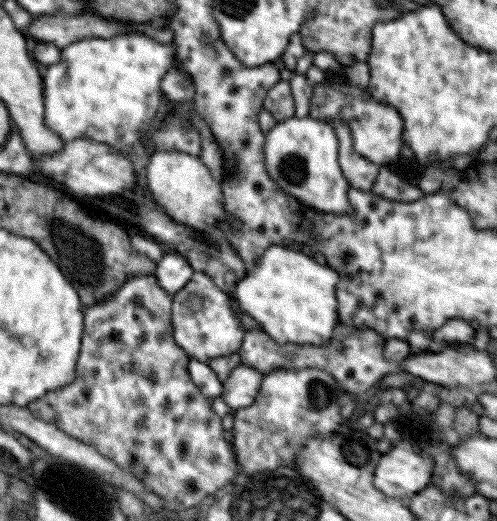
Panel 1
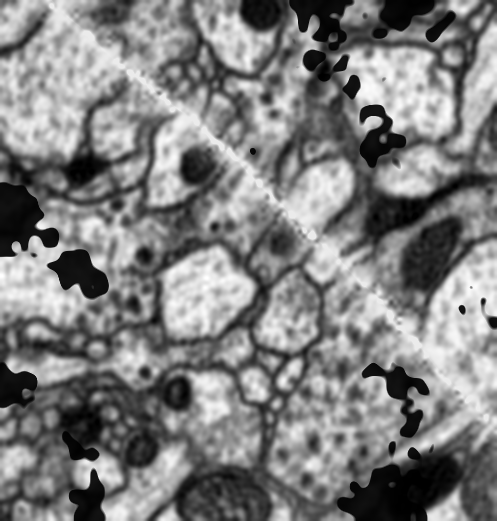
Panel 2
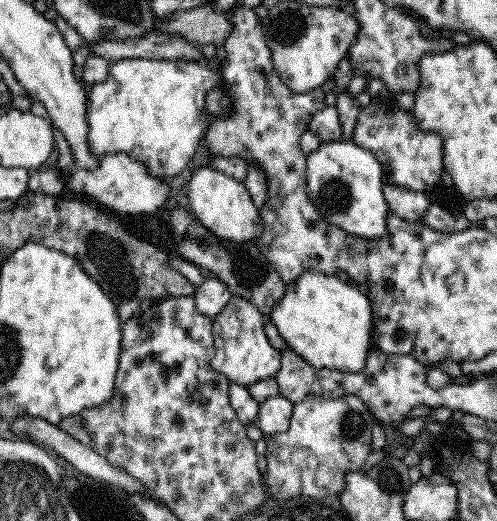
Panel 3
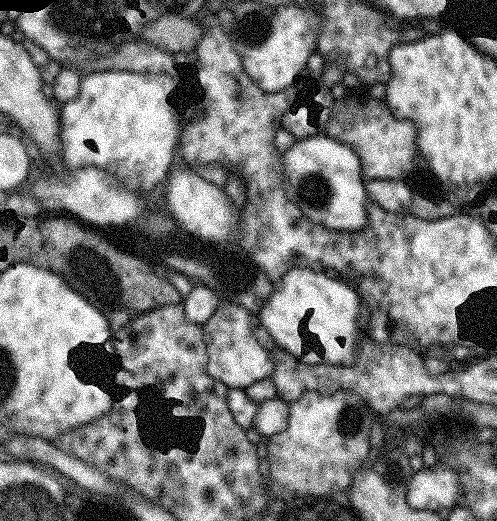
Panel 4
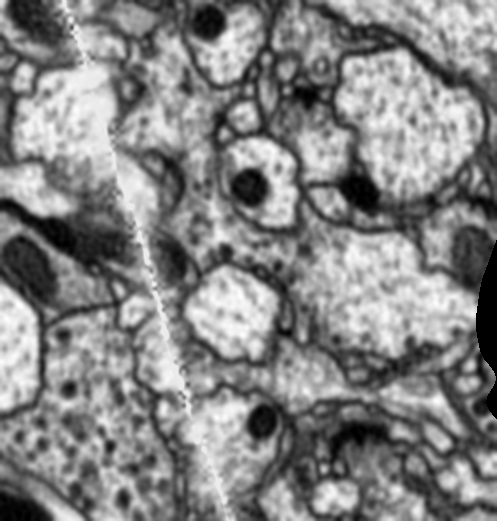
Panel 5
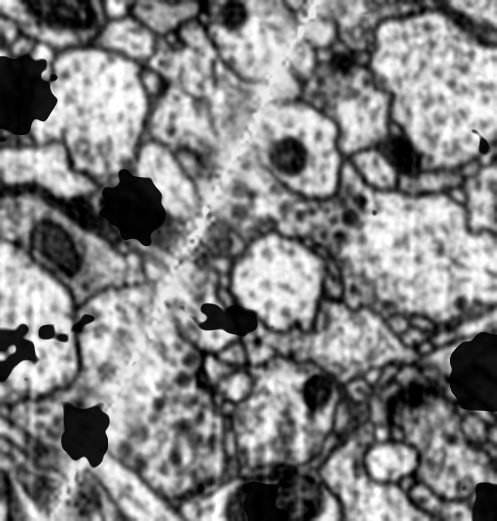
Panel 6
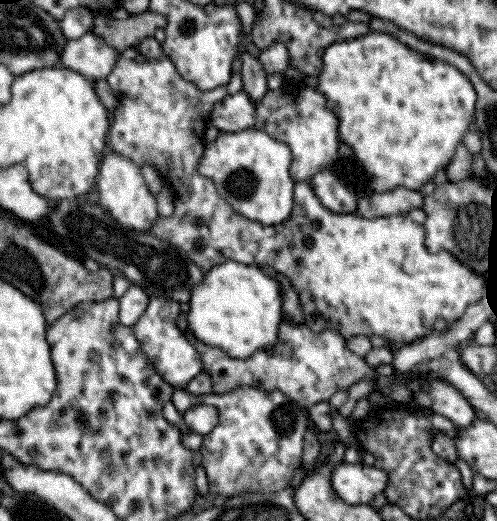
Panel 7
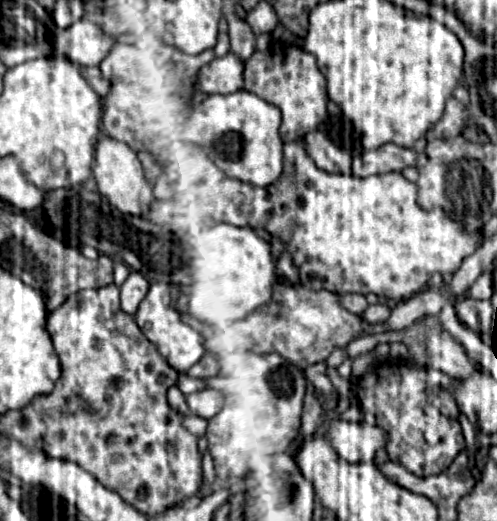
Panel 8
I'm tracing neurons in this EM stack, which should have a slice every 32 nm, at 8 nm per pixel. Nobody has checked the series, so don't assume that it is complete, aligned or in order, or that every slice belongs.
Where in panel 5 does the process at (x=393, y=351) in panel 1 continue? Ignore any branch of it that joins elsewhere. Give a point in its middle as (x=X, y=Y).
(x=359, y=375)

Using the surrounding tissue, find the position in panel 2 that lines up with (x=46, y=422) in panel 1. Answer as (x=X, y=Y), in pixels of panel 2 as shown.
(x=451, y=411)

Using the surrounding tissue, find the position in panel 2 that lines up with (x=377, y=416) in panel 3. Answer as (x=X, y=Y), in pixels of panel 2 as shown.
(x=155, y=387)

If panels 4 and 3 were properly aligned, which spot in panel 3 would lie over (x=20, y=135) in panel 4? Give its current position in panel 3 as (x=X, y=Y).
(x=45, y=114)

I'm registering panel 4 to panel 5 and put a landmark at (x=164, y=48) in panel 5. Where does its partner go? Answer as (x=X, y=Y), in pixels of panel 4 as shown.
(x=213, y=60)

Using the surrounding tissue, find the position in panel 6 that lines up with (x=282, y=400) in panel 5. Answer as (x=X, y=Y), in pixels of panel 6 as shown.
(x=336, y=367)

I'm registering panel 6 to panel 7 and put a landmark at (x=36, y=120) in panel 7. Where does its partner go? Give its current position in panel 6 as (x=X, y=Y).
(x=75, y=100)

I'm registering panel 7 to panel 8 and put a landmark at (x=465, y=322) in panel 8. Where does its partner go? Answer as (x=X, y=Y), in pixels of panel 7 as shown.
(x=468, y=368)

